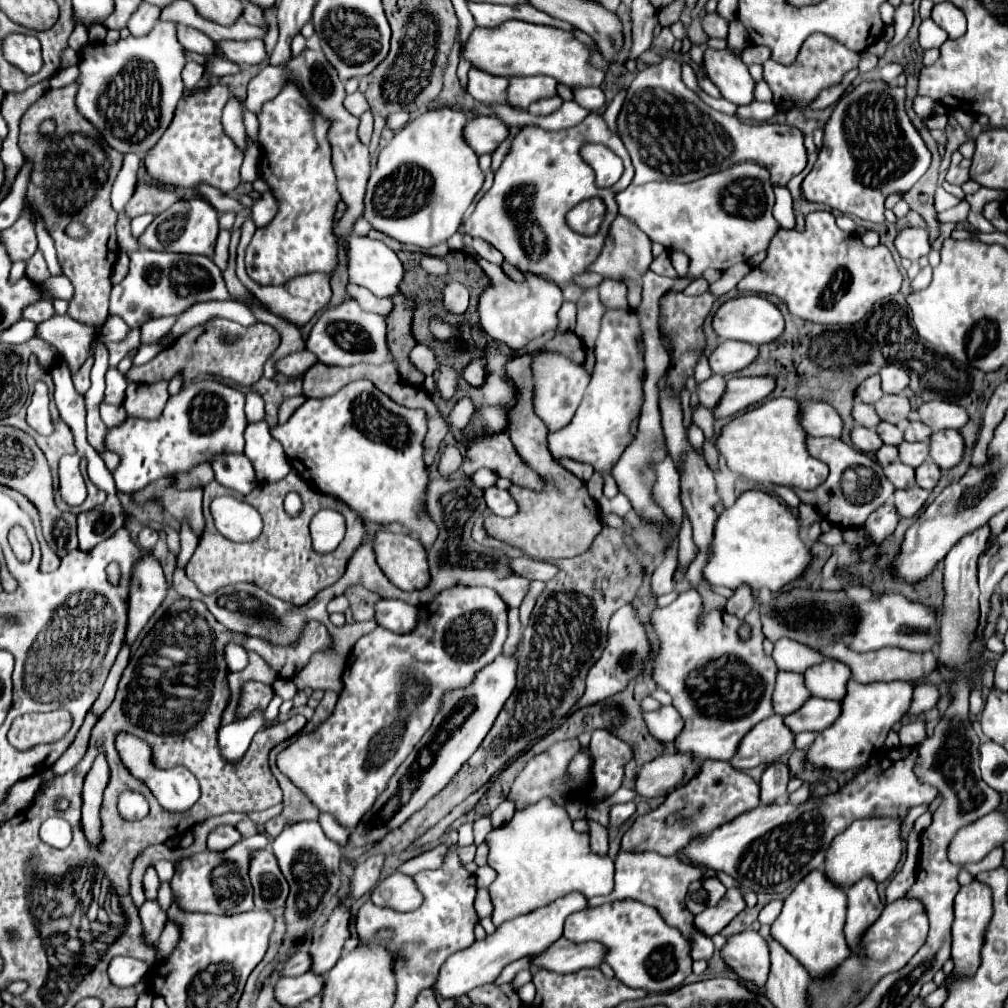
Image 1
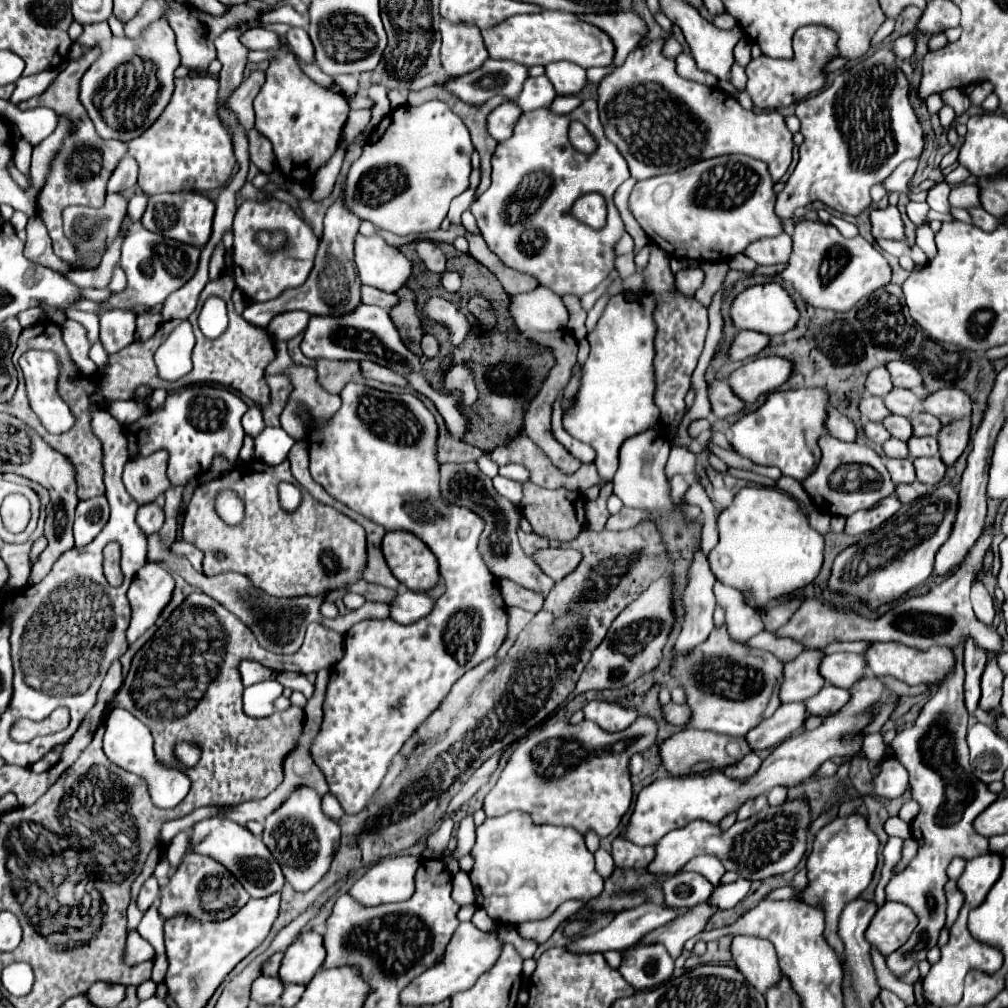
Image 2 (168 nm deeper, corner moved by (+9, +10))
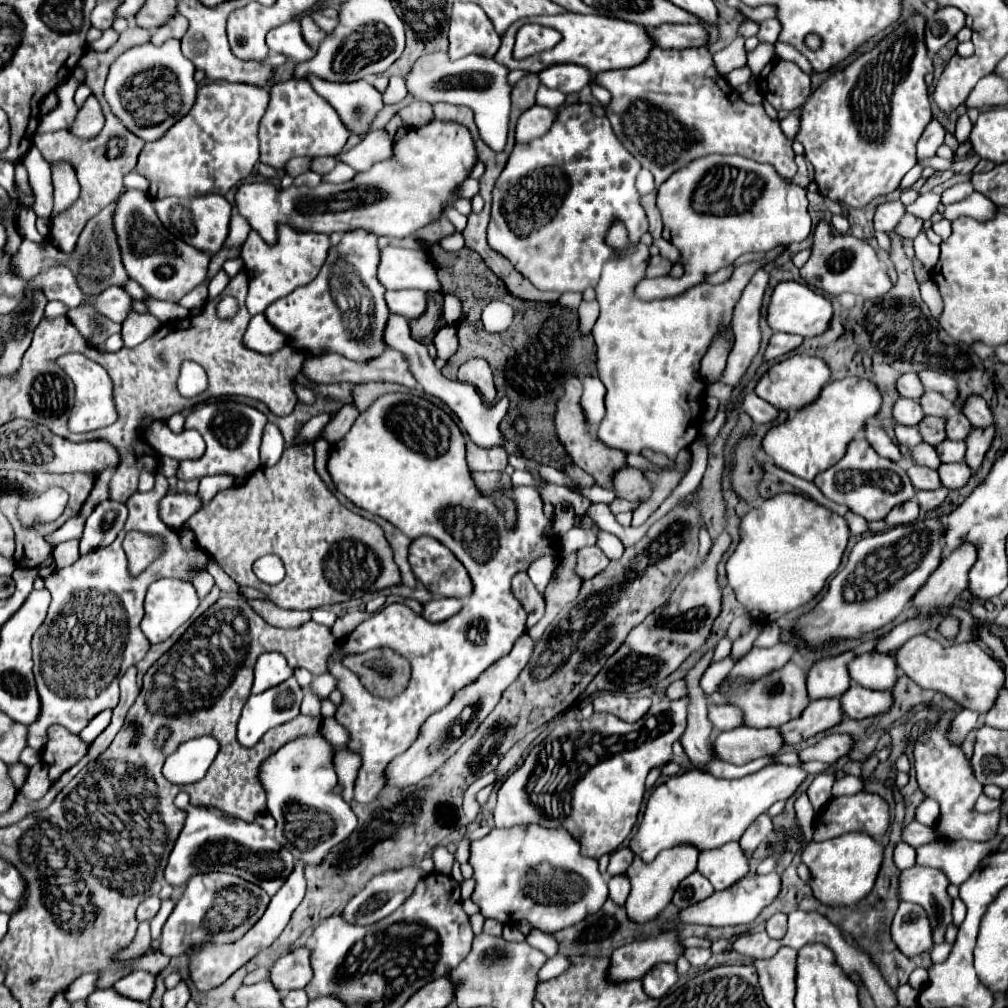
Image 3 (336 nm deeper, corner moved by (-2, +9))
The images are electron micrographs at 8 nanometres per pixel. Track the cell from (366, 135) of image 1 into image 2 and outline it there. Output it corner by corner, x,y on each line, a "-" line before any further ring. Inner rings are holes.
368,109
351,110
344,125
344,141
352,143
358,133
363,132
371,119
371,111

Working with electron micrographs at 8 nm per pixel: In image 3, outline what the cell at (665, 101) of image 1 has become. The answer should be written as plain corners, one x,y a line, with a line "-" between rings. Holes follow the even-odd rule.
699,46
683,50
653,48
649,52
649,58
633,68
597,74
597,84
605,86
611,92
607,118
611,120
615,136
641,162
641,166
655,176
655,186
665,182
673,172
687,166
687,162
707,154
739,154
757,162
773,164
785,180
791,180
797,172
797,166
793,162
795,154
791,148
791,140
783,134
779,126
779,120
771,120
761,104
743,102
737,90
731,88
729,82
713,70
715,68
709,50
705,46

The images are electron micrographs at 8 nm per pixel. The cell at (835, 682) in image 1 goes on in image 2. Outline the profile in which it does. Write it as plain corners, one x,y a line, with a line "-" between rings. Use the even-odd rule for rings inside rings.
834,653
826,655
820,663
820,673
822,677
836,687
850,689
856,681
864,677
866,669
866,659
864,655
856,653

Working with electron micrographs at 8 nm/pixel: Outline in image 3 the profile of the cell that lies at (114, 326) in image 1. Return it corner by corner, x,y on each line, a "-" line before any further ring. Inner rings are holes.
135,310
129,312
129,316
121,324
121,336
123,336
125,348
135,348
137,344
153,336
159,328
161,328
161,322
153,314
149,312
139,314

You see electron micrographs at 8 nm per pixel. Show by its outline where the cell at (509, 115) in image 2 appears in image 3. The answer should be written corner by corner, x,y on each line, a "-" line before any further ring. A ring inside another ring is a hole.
531,106
527,108
519,120
517,120
517,126
515,126
515,140
519,144
525,144
533,138
539,138
543,136
549,126
553,124
553,118
555,118
555,112
545,108
545,106

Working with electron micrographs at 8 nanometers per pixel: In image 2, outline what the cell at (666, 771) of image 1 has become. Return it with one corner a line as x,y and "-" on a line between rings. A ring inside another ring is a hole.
684,729
666,739
660,747
660,757
670,775
692,775
692,773
722,769
738,763
748,753
752,753
752,749
750,745
746,745
744,737
726,737
722,733
710,733
700,729

